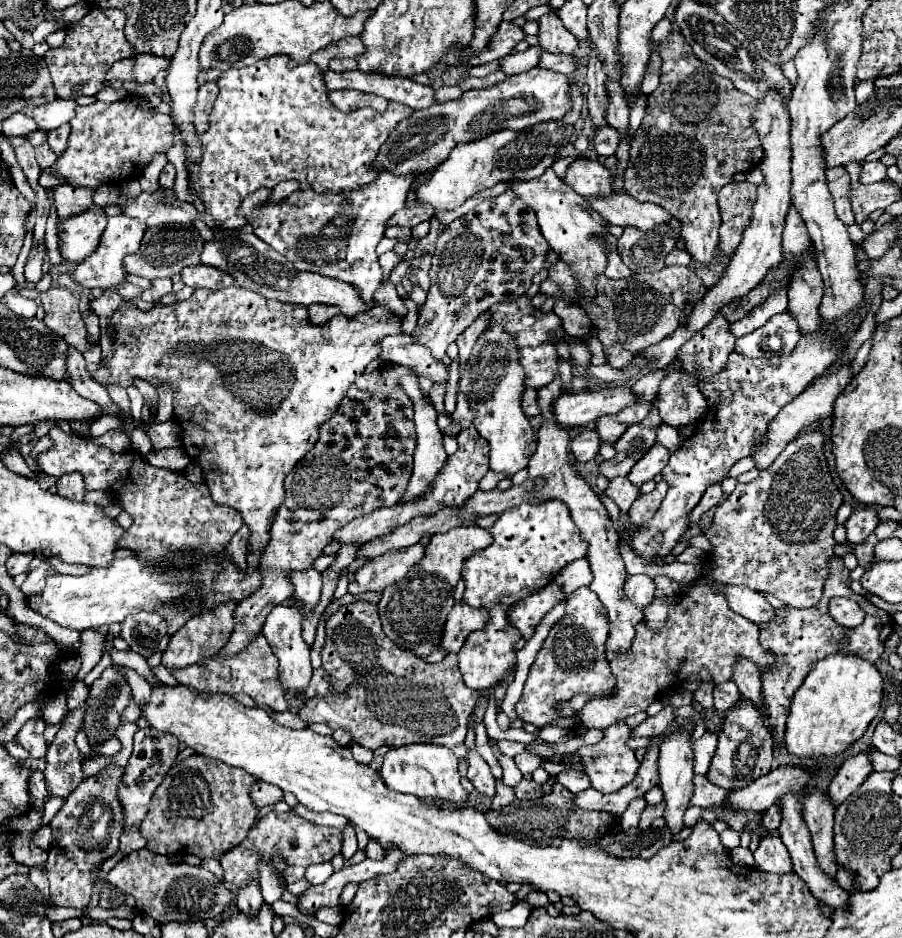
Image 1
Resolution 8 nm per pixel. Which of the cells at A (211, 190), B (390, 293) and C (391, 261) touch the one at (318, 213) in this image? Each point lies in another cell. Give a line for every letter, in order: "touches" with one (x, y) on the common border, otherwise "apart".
A: touches (345, 190)
B: touches (375, 289)
C: touches (380, 267)

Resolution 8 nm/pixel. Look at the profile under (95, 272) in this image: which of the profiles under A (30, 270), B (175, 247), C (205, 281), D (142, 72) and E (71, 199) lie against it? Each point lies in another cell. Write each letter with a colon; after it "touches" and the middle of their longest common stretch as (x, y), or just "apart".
A: apart
B: touches (133, 252)
C: apart
D: apart
E: apart

